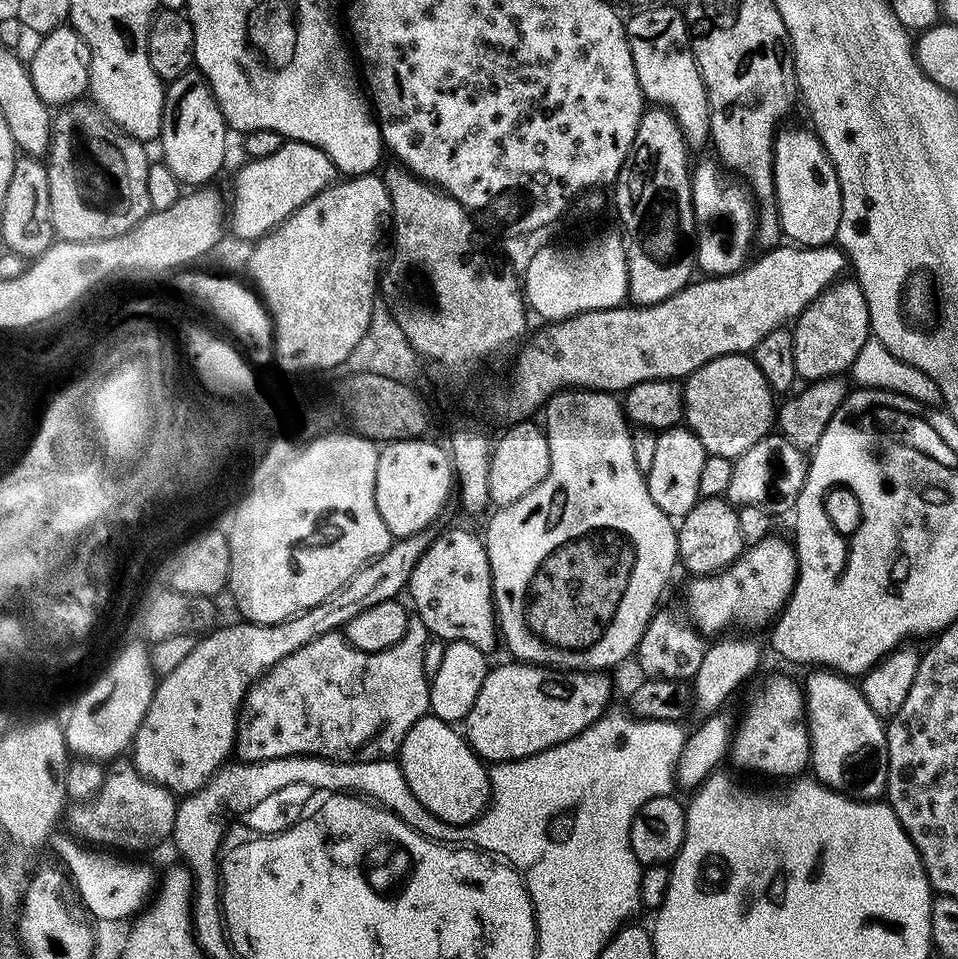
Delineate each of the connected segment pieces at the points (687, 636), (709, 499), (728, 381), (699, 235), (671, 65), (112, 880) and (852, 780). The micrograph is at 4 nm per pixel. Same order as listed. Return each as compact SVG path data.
M661 605L638 642L634 661L645 677L662 677L671 680L691 681L698 672L707 648L707 641L696 628L689 613L681 606Z
M706 496L679 521L676 534L676 555L682 568L693 577L710 576L729 568L746 547L739 530L739 514L724 496Z
M733 354L714 358L687 377L682 387L683 419L709 456L722 456L733 461L750 450L754 442L773 431L778 416L778 400L751 355Z
M715 159L691 169L692 205L696 219L694 264L709 277L729 276L749 263L748 247L758 232L758 208L754 197L739 179L726 174Z
M656 4L627 17L626 31L630 54L634 58L634 74L638 74L638 86L645 101L652 106L663 106L672 113L689 149L707 145L712 134L710 106L702 74L692 53L685 13L668 4Z
M58 826L48 835L47 849L52 850L64 863L71 883L77 888L83 909L93 918L114 922L131 919L149 901L156 886L156 874L140 862L124 856L80 843L65 827Z
M831 670L809 672L802 687L815 779L857 800L879 801L888 787L888 734L881 713L870 706L859 683L849 677Z

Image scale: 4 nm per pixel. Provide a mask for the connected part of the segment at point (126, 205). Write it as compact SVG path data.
M91 99L63 105L52 122L52 145L46 153L50 182L53 233L61 240L91 241L118 238L138 226L152 212L146 174L150 157L141 141L122 131Z

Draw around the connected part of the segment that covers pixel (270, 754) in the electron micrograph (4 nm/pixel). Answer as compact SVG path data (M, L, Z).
M418 618L408 621L408 629L404 637L394 646L381 652L357 652L352 645L343 639L335 640L335 635L320 636L310 643L304 644L297 650L295 656L286 656L269 668L259 680L254 681L244 695L240 704L240 713L236 719L236 747L234 756L237 761L249 764L261 764L267 760L281 760L291 756L315 756L321 760L334 760L337 762L359 762L361 760L375 760L377 758L392 758L399 753L400 746L414 722L430 712L430 677L422 670L422 650L430 638L428 627Z

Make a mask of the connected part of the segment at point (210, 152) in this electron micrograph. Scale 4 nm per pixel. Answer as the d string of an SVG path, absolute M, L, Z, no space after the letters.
M189 70L178 79L169 81L165 89L163 126L160 128L158 145L162 148L162 162L170 167L183 185L198 188L212 182L211 179L224 164L228 135L230 129L212 88L199 71Z

